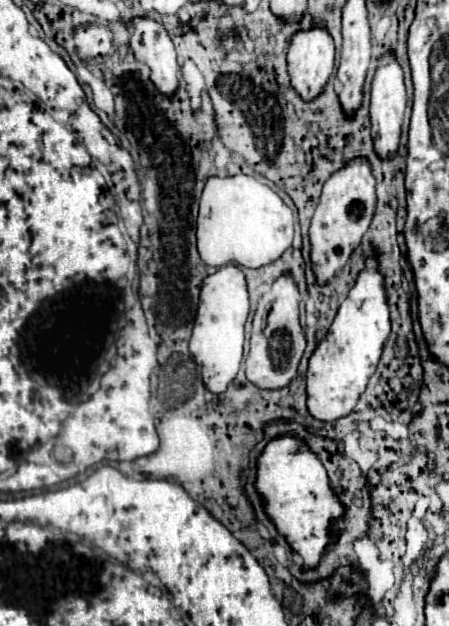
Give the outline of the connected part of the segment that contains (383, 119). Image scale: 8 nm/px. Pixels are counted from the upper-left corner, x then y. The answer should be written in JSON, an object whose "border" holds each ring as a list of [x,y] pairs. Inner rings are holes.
{"border":[[[389,52],[389,56],[391,56],[391,62],[377,68],[373,84],[371,84],[371,138],[373,138],[375,154],[381,160],[389,160],[397,154],[399,138],[401,138],[401,122],[403,122],[405,104],[407,104],[401,66],[397,64],[393,52]]]}

